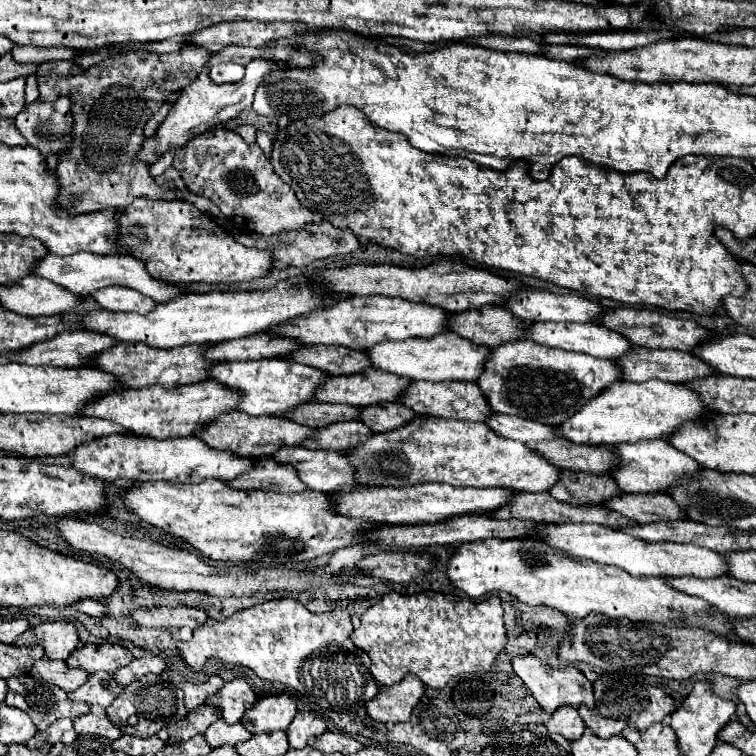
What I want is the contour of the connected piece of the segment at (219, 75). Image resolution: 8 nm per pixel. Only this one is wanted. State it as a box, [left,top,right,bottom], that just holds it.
[209,63,244,84]

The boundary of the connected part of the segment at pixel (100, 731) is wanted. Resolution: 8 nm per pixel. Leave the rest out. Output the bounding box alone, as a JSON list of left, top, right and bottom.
[74,705,122,741]

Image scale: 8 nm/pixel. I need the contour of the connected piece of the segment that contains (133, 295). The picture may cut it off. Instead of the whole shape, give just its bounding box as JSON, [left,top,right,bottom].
[94,287,156,315]

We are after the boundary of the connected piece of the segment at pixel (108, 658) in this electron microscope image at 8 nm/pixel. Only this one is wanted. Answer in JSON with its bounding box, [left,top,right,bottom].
[68,643,132,673]

